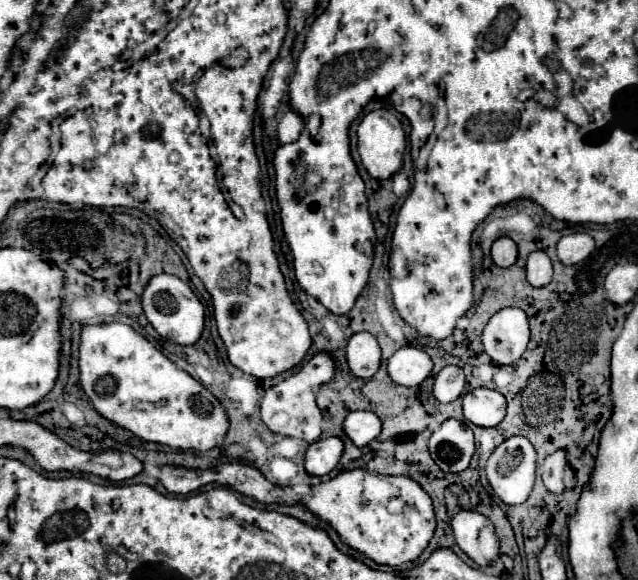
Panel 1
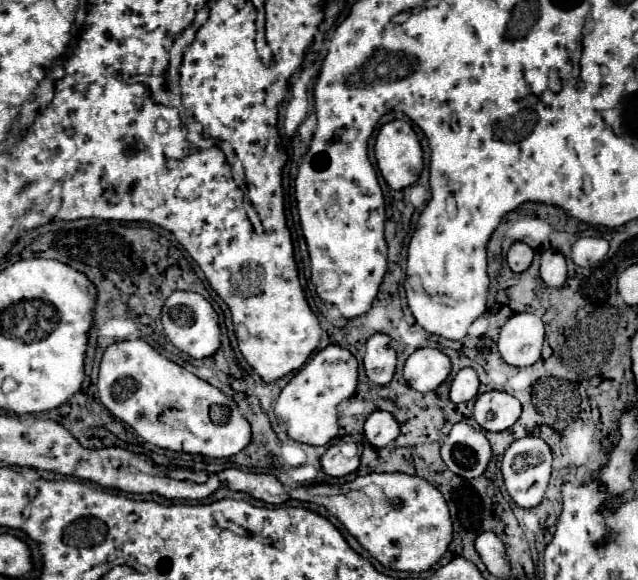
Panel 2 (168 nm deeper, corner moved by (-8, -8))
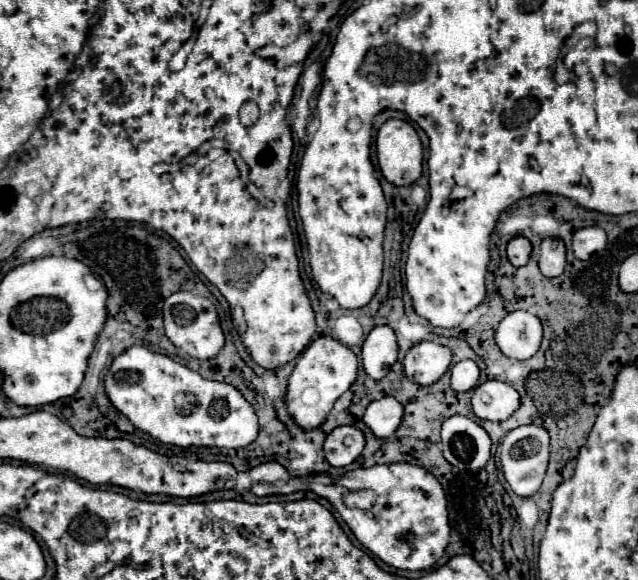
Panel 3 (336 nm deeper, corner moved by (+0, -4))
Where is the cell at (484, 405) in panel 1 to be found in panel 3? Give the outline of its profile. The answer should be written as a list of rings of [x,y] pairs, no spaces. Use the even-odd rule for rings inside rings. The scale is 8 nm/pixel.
[[[486,381],[474,389],[472,409],[476,417],[506,421],[520,407],[520,393],[504,381]]]

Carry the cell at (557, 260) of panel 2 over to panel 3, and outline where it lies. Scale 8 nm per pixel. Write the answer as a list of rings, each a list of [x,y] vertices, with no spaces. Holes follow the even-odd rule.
[[[544,239],[540,245],[540,271],[546,277],[558,277],[566,267],[566,247],[562,239]]]

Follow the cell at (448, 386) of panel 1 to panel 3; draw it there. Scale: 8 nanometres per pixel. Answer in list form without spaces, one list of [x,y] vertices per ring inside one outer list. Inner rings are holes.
[[[464,359],[452,367],[452,383],[450,385],[454,391],[470,391],[476,387],[478,377],[480,377],[480,369],[478,369],[476,361]]]

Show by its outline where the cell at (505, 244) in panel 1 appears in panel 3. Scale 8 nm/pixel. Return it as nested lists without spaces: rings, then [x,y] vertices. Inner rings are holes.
[[[514,237],[508,243],[508,261],[514,267],[522,267],[522,265],[528,263],[530,251],[532,251],[532,245],[530,245],[530,241],[526,237]]]

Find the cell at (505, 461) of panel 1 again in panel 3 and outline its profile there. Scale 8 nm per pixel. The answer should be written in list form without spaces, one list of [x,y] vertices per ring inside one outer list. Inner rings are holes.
[[[520,425],[504,437],[502,451],[500,451],[502,471],[516,495],[530,497],[540,489],[540,483],[548,467],[548,455],[550,455],[550,435],[540,425]]]

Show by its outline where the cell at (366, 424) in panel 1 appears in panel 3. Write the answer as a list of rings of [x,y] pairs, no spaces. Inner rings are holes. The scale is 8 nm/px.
[[[386,395],[378,401],[372,401],[364,413],[364,423],[372,429],[376,437],[390,437],[404,417],[404,407],[398,399]]]

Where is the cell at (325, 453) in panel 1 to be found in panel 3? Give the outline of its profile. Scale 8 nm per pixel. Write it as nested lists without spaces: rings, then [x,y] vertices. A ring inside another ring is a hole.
[[[336,427],[324,443],[326,461],[334,467],[346,467],[362,453],[364,445],[364,433],[358,427]],[[346,437],[352,437],[352,445],[344,445]]]

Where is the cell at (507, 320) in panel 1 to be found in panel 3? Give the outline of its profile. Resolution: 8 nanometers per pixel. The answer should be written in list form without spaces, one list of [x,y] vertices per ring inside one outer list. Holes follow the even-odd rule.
[[[512,311],[496,329],[496,343],[506,357],[530,359],[540,349],[542,323],[528,311]]]

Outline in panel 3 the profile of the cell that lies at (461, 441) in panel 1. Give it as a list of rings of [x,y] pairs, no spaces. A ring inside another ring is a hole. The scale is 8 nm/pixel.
[[[454,415],[442,423],[442,453],[448,463],[462,471],[482,469],[490,459],[492,441],[470,417]]]

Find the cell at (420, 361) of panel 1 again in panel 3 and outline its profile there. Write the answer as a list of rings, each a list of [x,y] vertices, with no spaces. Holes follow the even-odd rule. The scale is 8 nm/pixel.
[[[422,341],[414,345],[402,361],[406,377],[418,385],[436,383],[448,371],[450,363],[452,363],[450,349],[432,341]]]

